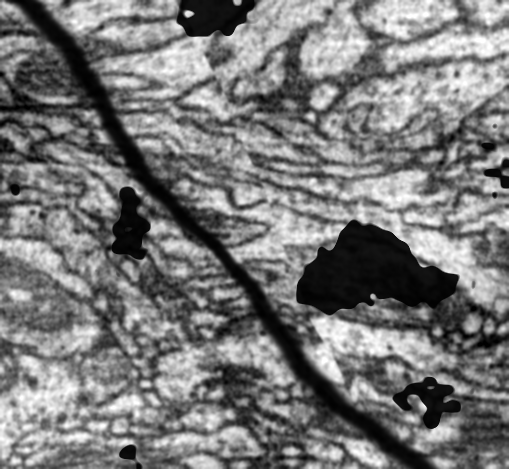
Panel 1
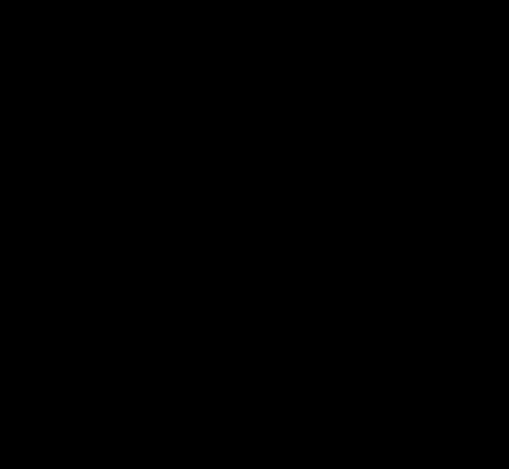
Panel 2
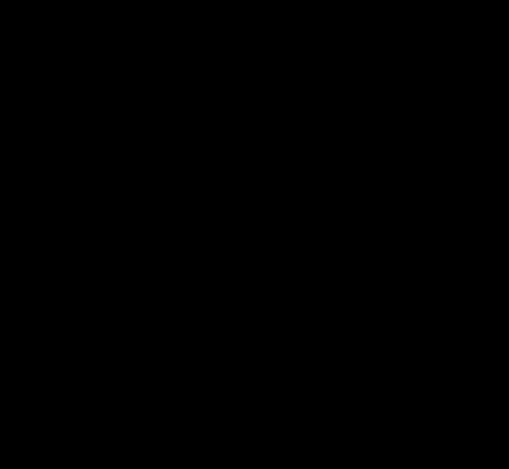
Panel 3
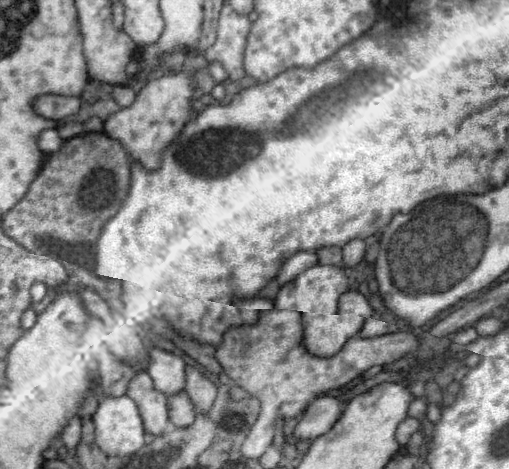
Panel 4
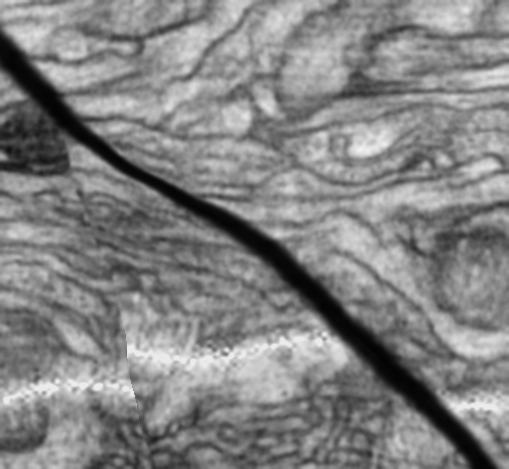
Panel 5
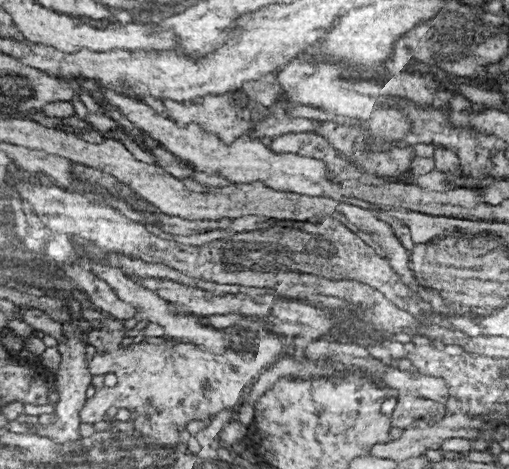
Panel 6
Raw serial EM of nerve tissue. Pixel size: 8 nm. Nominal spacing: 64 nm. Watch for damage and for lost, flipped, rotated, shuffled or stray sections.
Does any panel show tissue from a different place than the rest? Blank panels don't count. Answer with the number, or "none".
4

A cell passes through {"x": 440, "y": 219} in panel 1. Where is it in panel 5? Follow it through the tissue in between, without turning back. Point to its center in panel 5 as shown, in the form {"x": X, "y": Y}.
{"x": 389, "y": 229}

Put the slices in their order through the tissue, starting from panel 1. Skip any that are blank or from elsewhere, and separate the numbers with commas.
1, 5, 6

